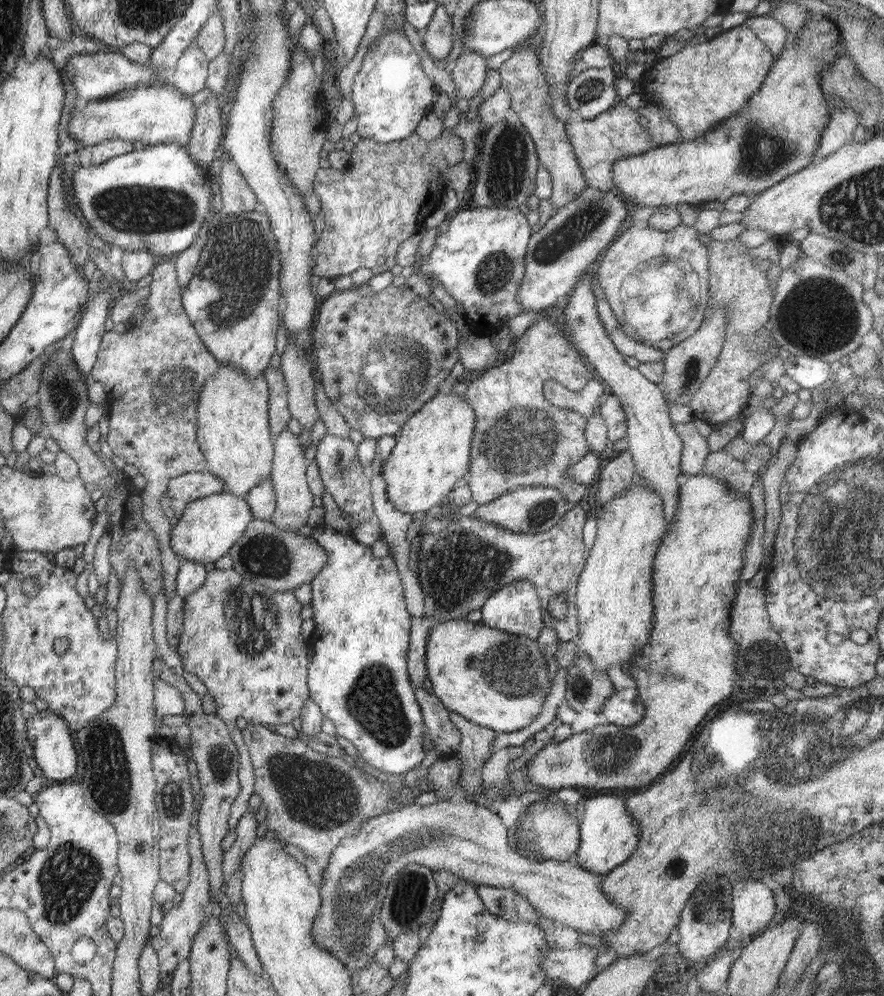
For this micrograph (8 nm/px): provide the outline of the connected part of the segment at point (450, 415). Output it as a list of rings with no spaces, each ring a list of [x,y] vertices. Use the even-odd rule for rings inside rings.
[[[438,392],[404,423],[403,429],[396,436],[395,447],[385,460],[381,471],[385,480],[387,501],[391,502],[396,510],[416,515],[424,514],[434,506],[443,506],[446,495],[455,486],[463,483],[469,472],[475,420],[476,415],[464,395]]]

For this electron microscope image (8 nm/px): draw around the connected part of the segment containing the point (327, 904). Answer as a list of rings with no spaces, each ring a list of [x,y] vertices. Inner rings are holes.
[[[450,799],[438,800],[426,806],[413,803],[395,811],[371,816],[355,833],[340,839],[328,866],[324,869],[319,889],[321,905],[311,930],[313,941],[320,948],[331,952],[350,973],[367,966],[373,960],[376,951],[386,944],[388,938],[380,920],[380,911],[388,885],[396,873],[411,863],[424,866],[433,872],[446,871],[455,874],[476,886],[511,888],[526,898],[544,918],[570,926],[578,933],[602,935],[616,930],[624,922],[629,910],[618,908],[610,902],[599,887],[604,874],[588,872],[567,861],[536,861],[527,858],[510,846],[508,832],[509,829],[504,826],[502,819],[489,806],[468,799],[462,802],[451,802]]]

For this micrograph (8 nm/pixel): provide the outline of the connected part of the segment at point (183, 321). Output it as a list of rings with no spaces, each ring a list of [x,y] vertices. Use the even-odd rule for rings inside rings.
[[[174,258],[159,259],[151,270],[150,294],[145,298],[147,311],[140,324],[124,333],[113,334],[106,331],[103,334],[95,365],[91,370],[93,381],[102,383],[107,394],[106,406],[109,413],[109,432],[106,440],[116,456],[127,464],[134,464],[146,478],[143,488],[143,508],[145,519],[155,530],[157,537],[164,541],[164,558],[168,558],[168,586],[164,586],[166,602],[175,596],[177,573],[180,560],[171,546],[171,526],[164,514],[164,496],[168,481],[186,473],[202,473],[206,471],[207,459],[198,441],[198,412],[200,390],[204,383],[219,372],[220,364],[215,355],[207,349],[203,339],[192,324],[184,310],[182,290]]]

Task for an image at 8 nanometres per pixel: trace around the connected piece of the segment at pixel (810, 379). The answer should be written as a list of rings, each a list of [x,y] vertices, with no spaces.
[[[790,355],[783,360],[785,374],[801,388],[812,391],[829,380],[828,374],[834,366],[810,355]]]

